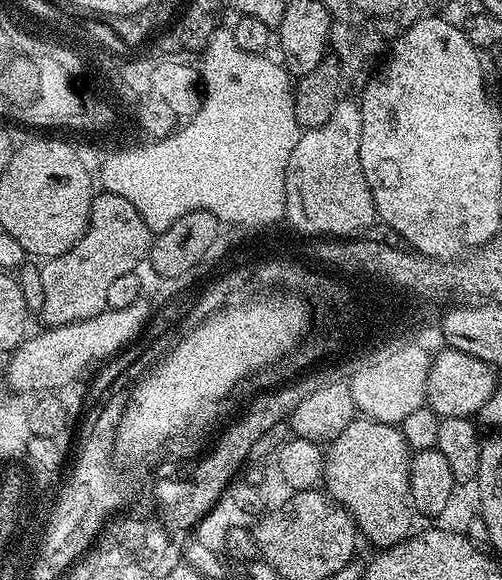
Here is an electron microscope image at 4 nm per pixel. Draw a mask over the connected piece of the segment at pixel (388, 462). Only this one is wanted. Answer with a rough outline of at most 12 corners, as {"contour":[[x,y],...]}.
{"contour":[[354,418],[328,441],[324,491],[357,531],[408,540],[411,449],[400,427]]}

